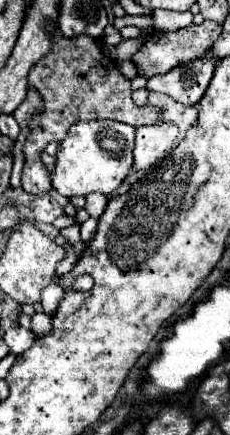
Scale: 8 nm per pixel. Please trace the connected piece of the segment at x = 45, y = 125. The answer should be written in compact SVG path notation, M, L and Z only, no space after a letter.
M47 23L47 33L53 37L51 51L31 67L27 81L29 87L35 87L43 99L43 111L33 115L27 121L29 137L25 139L23 155L23 173L21 173L21 187L27 193L43 195L51 189L51 179L41 163L41 153L47 143L65 139L69 127L75 121L89 121L89 119L113 119L127 123L131 127L153 125L161 119L161 109L153 105L135 105L131 99L131 81L117 69L117 61L107 55L105 45L99 39L89 35L65 37L57 25Z

